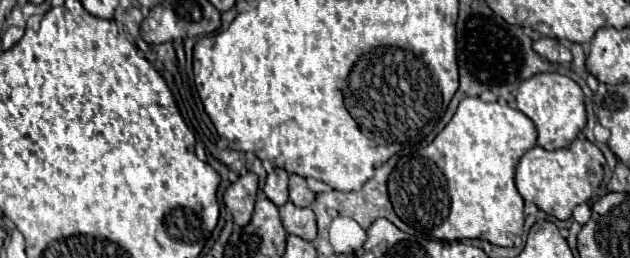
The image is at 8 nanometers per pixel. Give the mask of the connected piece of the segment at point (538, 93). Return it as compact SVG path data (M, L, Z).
M539 73L523 81L517 91L517 109L535 123L539 133L537 145L543 149L569 147L587 123L585 97L581 87L573 79L559 73Z

